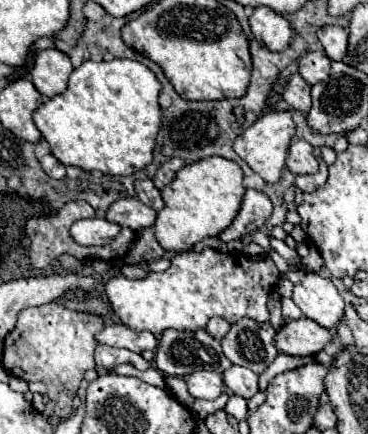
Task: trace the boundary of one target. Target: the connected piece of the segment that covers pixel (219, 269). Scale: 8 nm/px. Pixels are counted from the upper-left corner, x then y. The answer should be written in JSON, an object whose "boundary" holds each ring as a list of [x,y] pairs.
{"boundary":[[[205,249],[201,253],[177,253],[165,271],[149,273],[145,279],[111,277],[105,283],[105,293],[115,315],[135,333],[151,331],[161,337],[167,329],[195,331],[203,329],[211,317],[223,317],[229,323],[241,317],[251,317],[259,323],[269,323],[267,299],[279,281],[279,269],[271,257],[247,257],[243,253],[223,253]]]}

